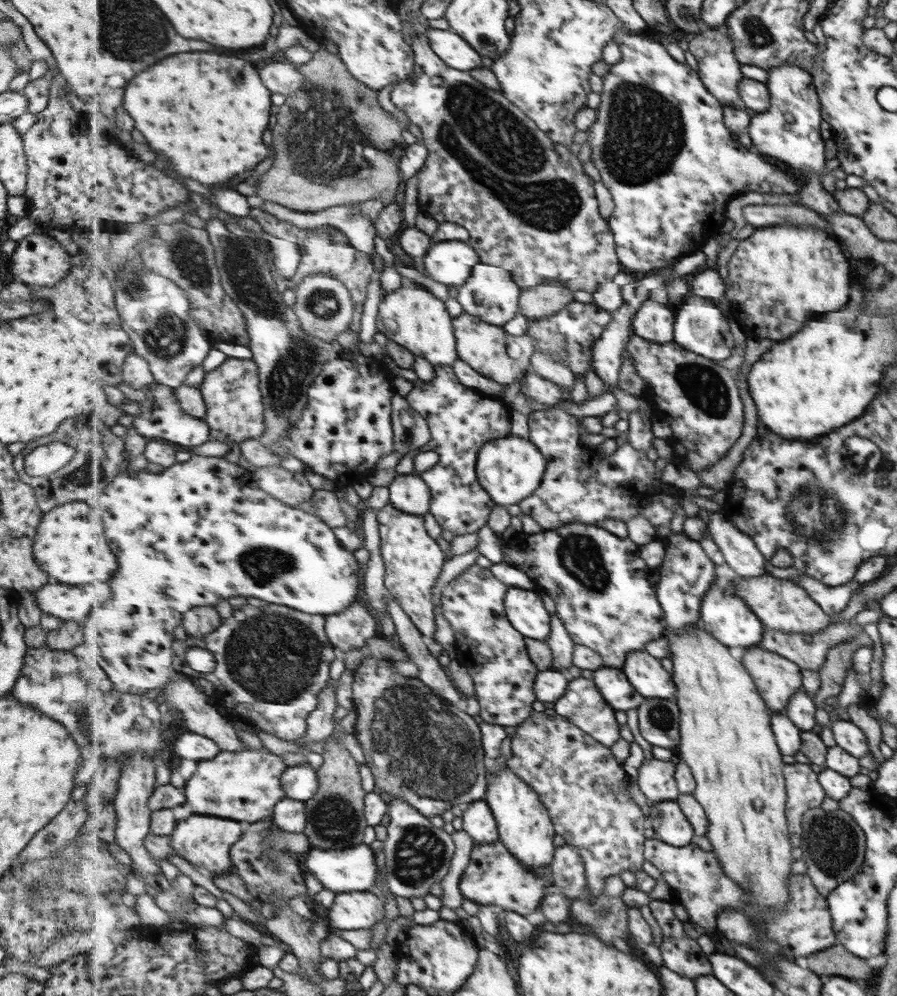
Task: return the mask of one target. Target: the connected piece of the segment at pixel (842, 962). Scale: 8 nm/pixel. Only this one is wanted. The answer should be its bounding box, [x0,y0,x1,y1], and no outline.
[805,943,871,980]

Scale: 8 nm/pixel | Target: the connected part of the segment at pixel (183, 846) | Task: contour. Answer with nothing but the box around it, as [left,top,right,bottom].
[171,813,244,877]

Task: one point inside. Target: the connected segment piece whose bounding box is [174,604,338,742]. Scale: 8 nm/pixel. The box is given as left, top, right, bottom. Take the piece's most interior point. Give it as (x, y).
(276, 686)

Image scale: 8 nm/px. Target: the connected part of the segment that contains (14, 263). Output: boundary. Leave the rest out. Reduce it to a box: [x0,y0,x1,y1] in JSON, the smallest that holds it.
[10,232,70,286]

